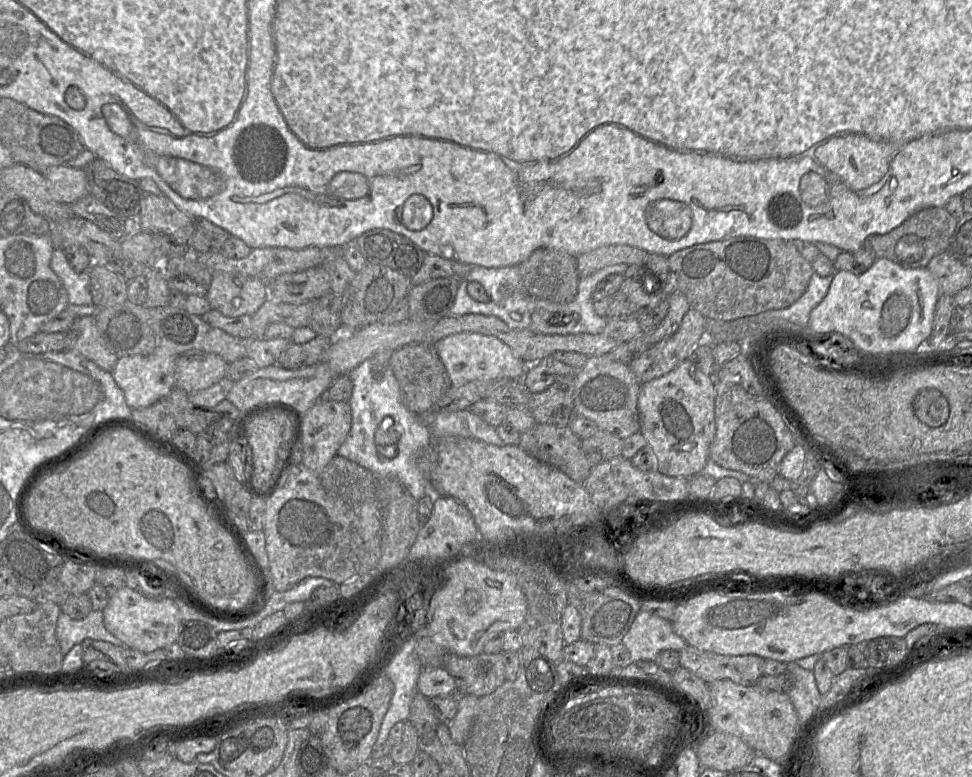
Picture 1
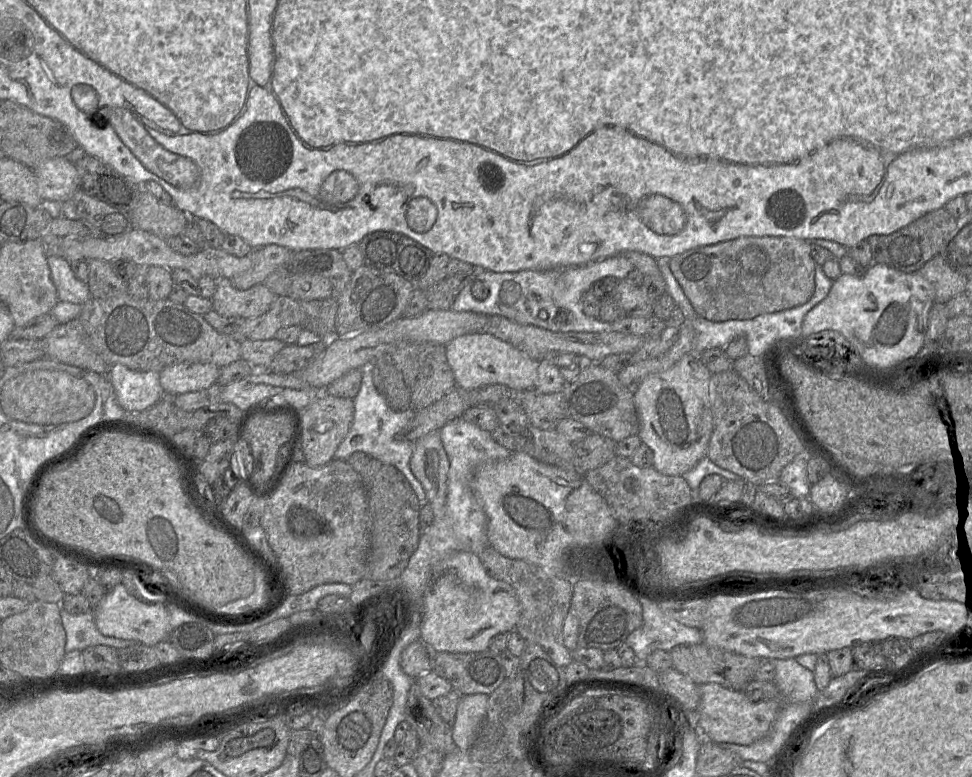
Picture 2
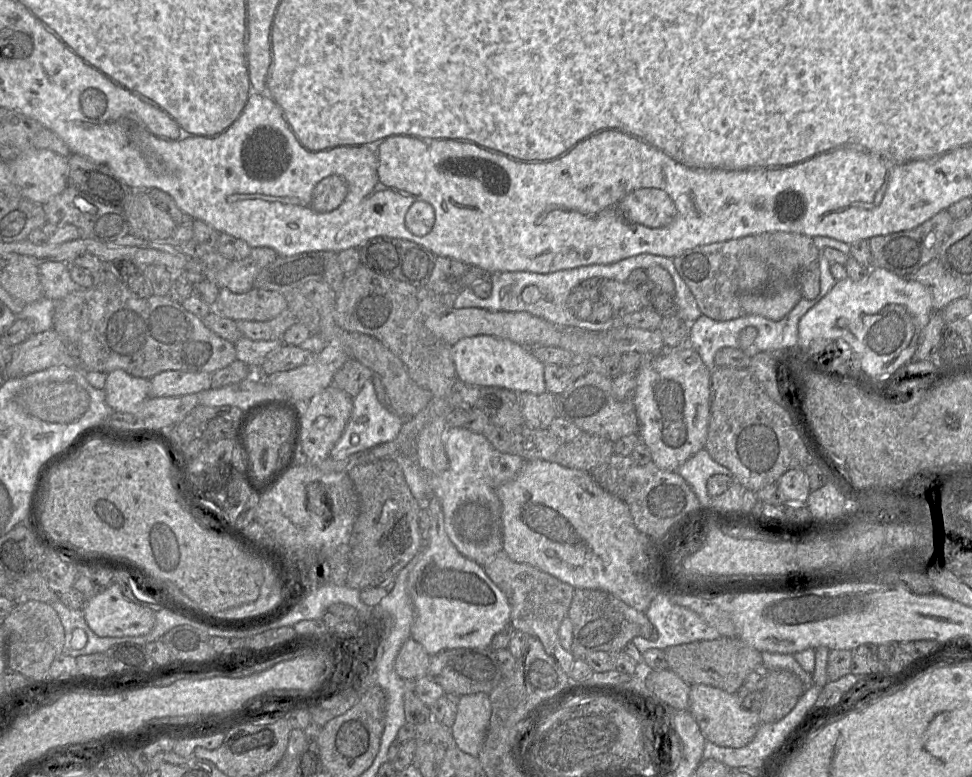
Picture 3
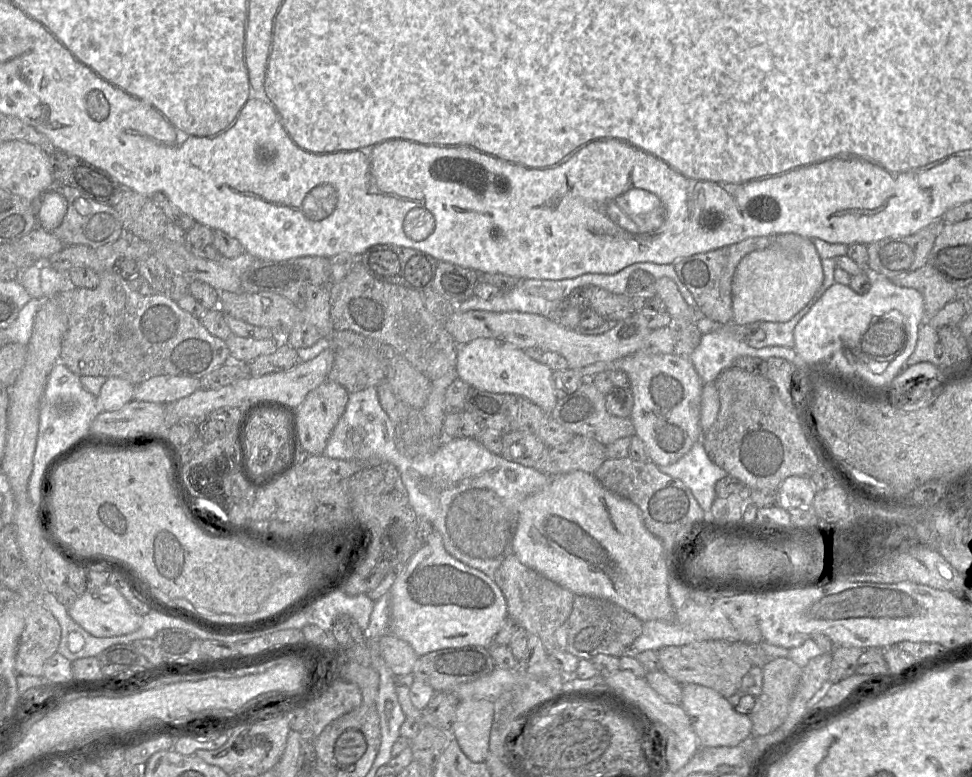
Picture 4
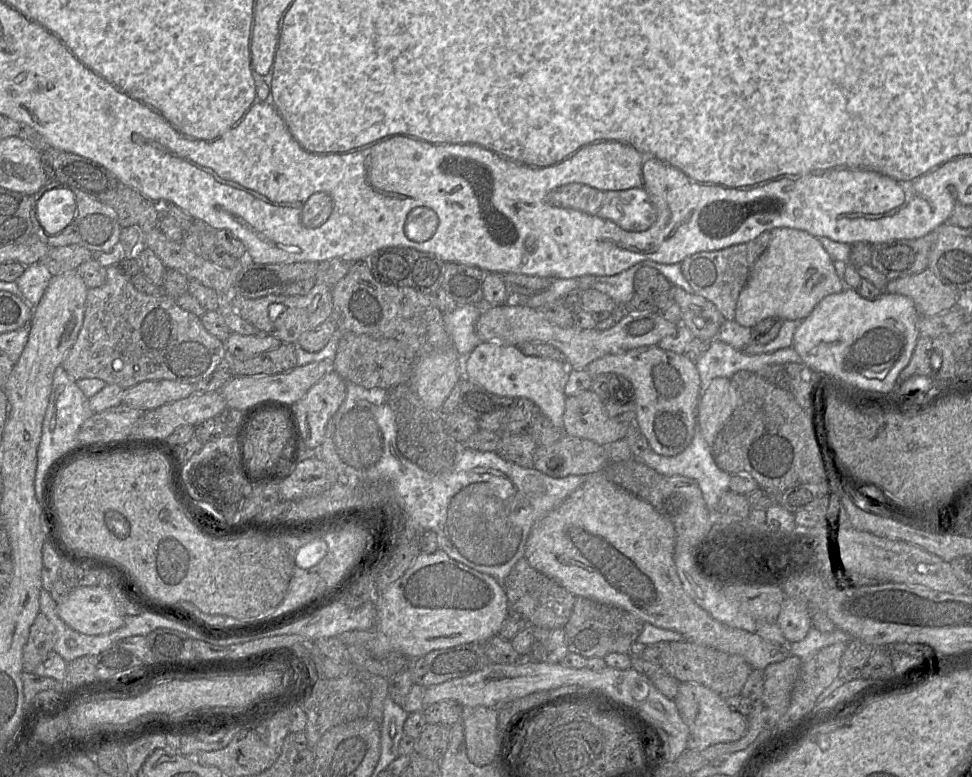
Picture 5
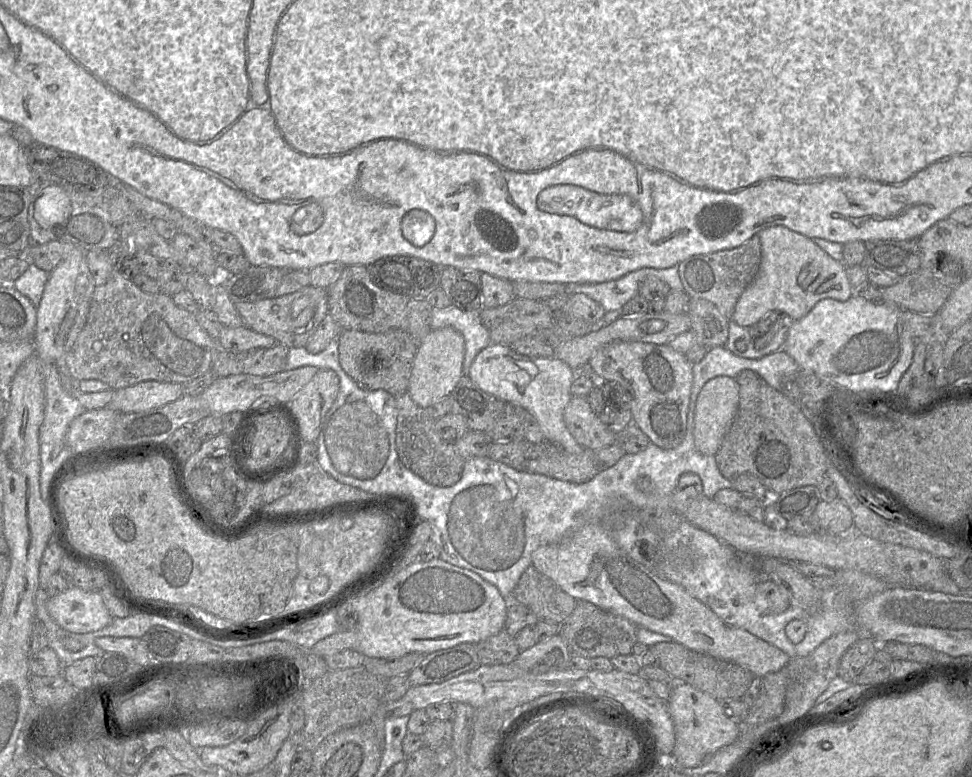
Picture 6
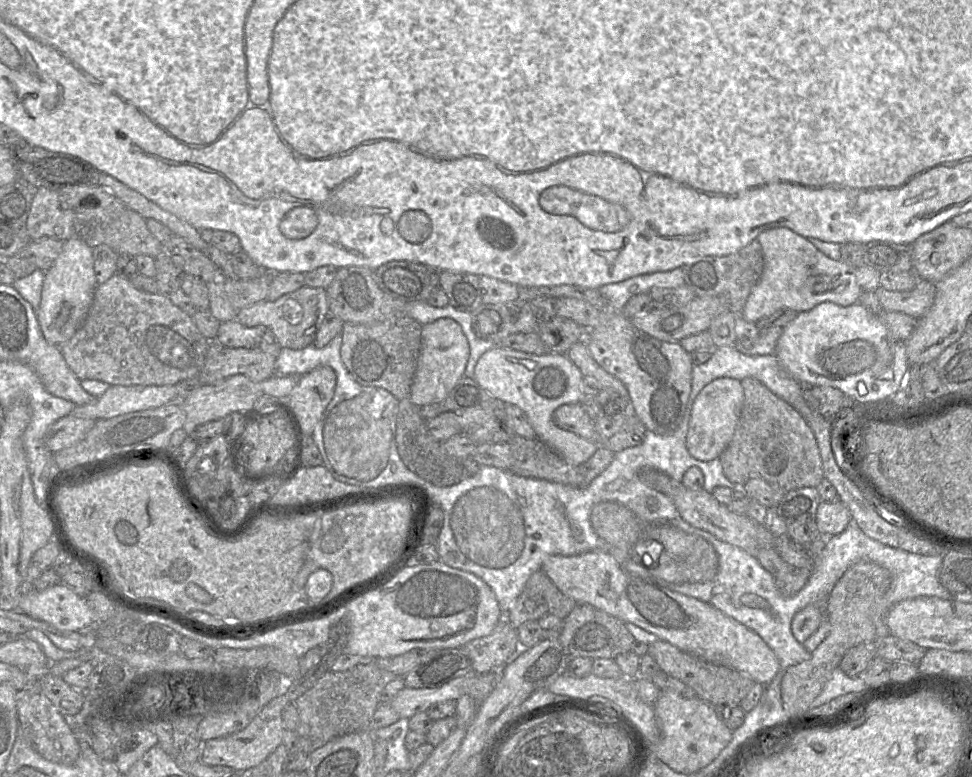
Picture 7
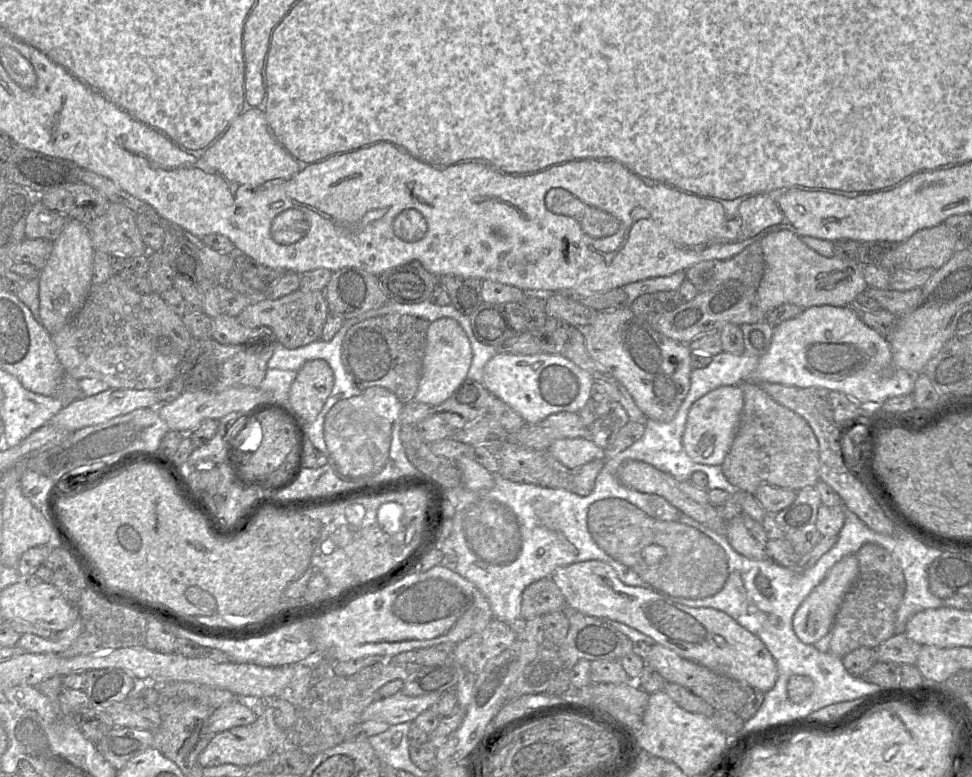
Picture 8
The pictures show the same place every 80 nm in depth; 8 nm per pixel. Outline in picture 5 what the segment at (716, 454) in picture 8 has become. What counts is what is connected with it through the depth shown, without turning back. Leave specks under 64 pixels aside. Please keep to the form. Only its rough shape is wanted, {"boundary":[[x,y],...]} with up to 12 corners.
{"boundary":[[715,377],[697,405],[711,446],[736,406],[730,379]]}

